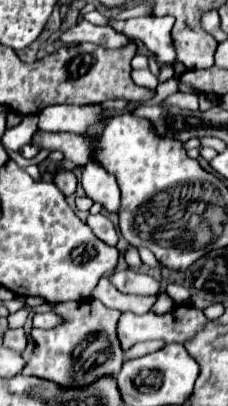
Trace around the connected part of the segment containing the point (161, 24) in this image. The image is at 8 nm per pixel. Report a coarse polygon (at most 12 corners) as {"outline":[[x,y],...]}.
{"outline":[[171,16],[111,20],[129,40],[141,40],[157,66],[173,66]]}

